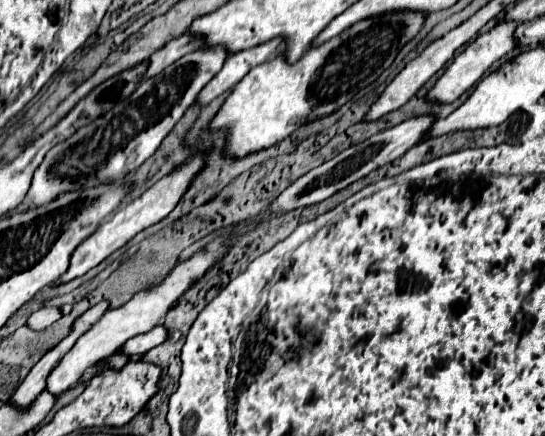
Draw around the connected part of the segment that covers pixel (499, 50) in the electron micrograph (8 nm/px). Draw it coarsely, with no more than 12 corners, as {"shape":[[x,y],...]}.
{"shape":[[516,20],[496,24],[454,58],[430,100],[454,102],[514,50]]}

